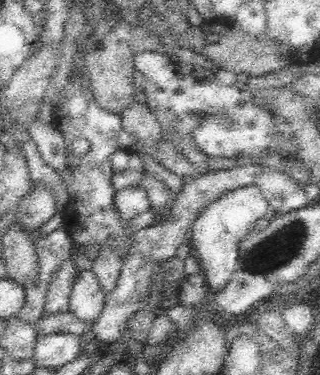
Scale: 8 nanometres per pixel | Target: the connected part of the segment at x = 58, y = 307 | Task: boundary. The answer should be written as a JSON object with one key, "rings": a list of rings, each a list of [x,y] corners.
{"rings":[[[72,255],[51,274],[43,310],[45,317],[68,311],[68,300],[77,271]]]}

